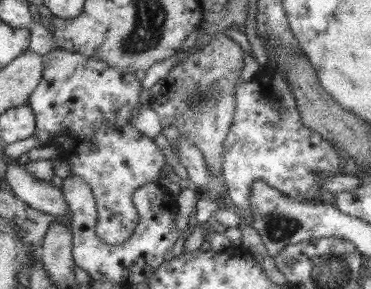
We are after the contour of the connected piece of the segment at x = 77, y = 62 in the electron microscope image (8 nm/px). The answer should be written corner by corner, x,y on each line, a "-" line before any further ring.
55,47
44,59
44,77
28,103
37,115
36,137
42,145
53,145
60,149
61,158
70,165
71,172
68,177
78,175
90,185
98,203
97,234
102,242
112,247
120,247
133,233
138,222
138,213
132,203
133,194
142,185
162,179
160,169
170,171
169,166
164,163
161,149
150,137
146,137
129,123
130,112
140,104
140,81
134,73
120,71
107,61
68,49

